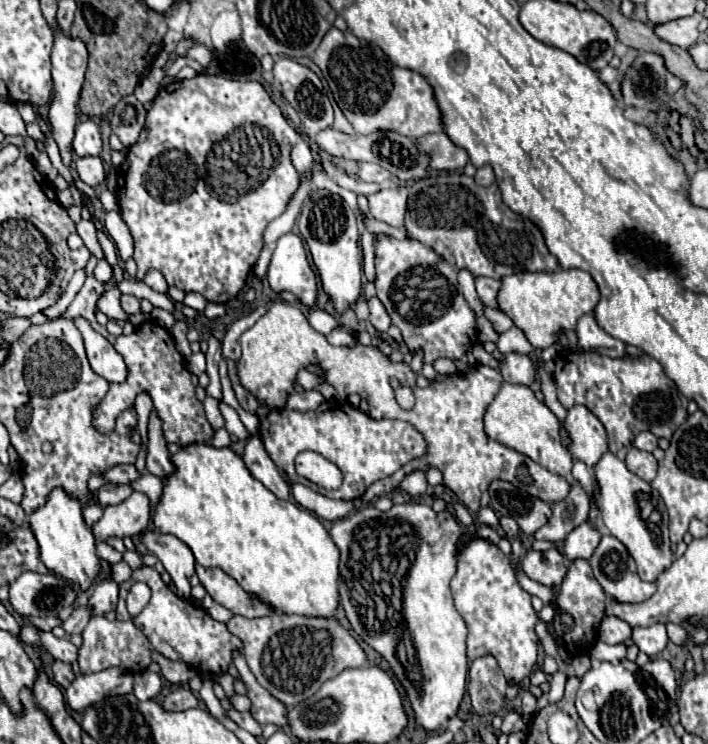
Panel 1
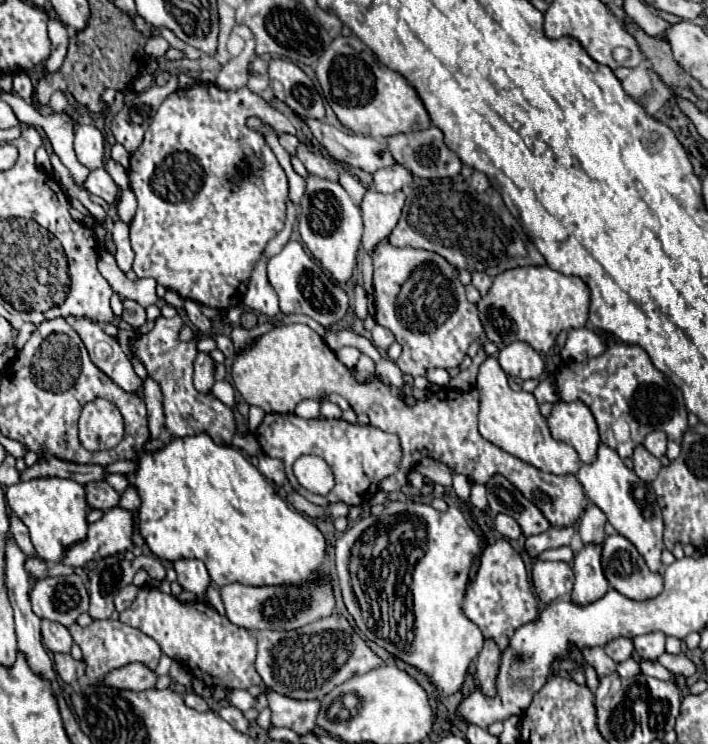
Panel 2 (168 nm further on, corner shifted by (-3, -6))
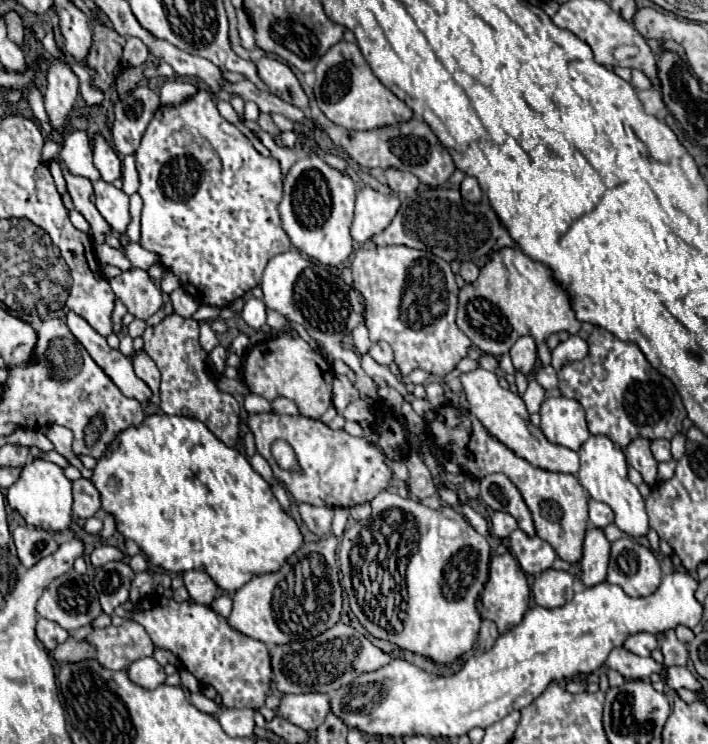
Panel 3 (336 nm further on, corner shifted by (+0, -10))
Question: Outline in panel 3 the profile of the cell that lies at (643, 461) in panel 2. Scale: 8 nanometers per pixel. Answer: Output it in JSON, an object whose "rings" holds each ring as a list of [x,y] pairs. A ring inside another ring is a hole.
{"rings":[[[633,440],[633,444],[629,444],[629,448],[625,450],[625,456],[627,462],[643,476],[645,484],[653,486],[657,482],[657,460],[649,450],[649,440]]]}

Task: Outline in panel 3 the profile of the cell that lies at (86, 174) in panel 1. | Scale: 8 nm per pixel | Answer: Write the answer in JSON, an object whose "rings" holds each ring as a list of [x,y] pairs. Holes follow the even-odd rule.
{"rings":[[[103,180],[93,182],[95,188],[95,206],[99,210],[99,214],[109,222],[109,226],[117,232],[125,232],[127,224],[129,224],[129,196],[113,186],[107,184]]]}

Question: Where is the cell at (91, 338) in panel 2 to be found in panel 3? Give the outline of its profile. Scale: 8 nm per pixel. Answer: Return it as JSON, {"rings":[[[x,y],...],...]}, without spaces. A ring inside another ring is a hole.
{"rings":[[[67,312],[67,326],[73,332],[73,336],[85,346],[85,350],[91,354],[95,364],[115,382],[115,386],[127,396],[135,398],[141,404],[149,400],[151,392],[149,386],[139,380],[133,372],[133,364],[127,356],[123,356],[119,350],[113,350],[107,340],[95,332],[81,316],[75,312]]]}

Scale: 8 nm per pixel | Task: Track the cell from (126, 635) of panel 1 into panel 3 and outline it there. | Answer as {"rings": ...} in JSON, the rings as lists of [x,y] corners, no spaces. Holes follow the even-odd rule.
{"rings":[[[125,620],[121,626],[95,628],[87,638],[97,650],[97,662],[109,670],[127,670],[131,662],[153,656],[153,642],[145,628],[133,620]]]}

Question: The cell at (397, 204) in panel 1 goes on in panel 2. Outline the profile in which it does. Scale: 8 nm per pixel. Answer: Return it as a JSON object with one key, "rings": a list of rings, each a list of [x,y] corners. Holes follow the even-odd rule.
{"rings":[[[366,190],[362,198],[362,218],[364,218],[364,234],[362,234],[362,248],[372,254],[374,246],[388,238],[394,230],[404,206],[404,194],[382,194],[376,190]]]}

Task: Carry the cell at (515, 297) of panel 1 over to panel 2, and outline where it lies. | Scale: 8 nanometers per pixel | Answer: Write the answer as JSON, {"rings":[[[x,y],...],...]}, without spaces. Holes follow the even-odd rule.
{"rings":[[[524,266],[500,272],[492,288],[478,302],[478,316],[482,328],[496,346],[504,348],[514,340],[528,342],[538,352],[548,352],[560,330],[582,328],[588,322],[590,292],[576,276],[564,276],[548,266]]]}

